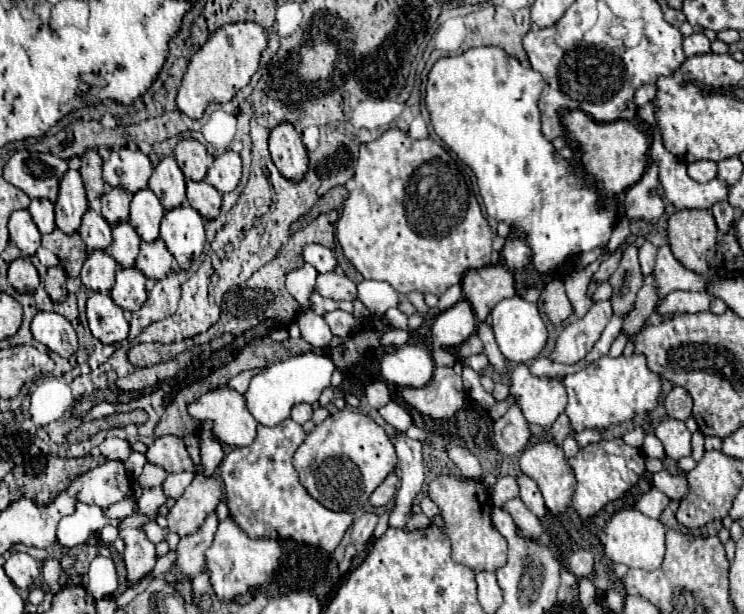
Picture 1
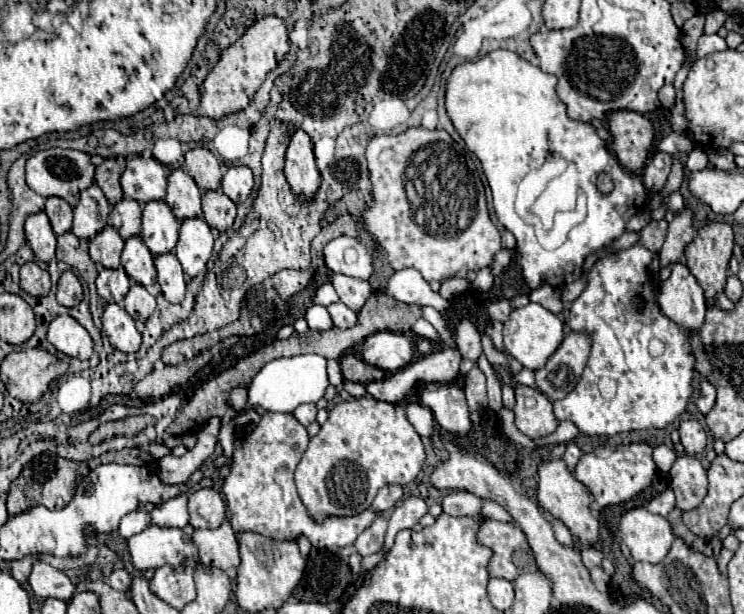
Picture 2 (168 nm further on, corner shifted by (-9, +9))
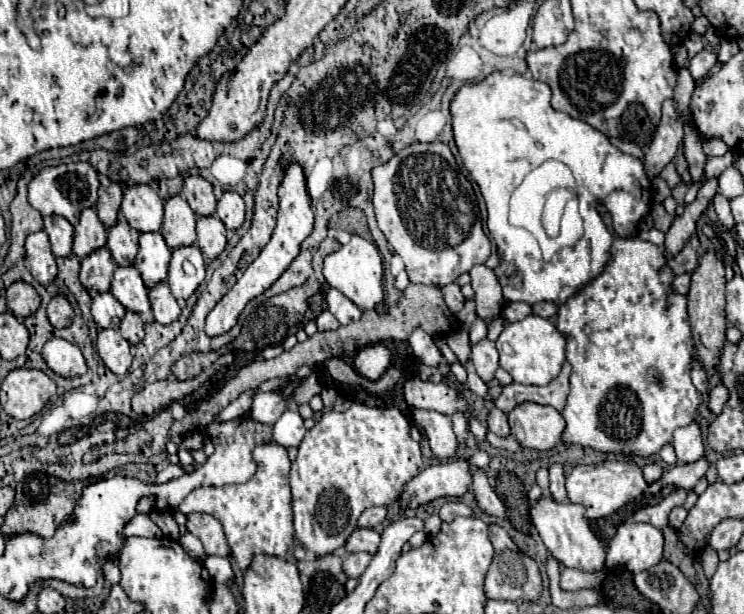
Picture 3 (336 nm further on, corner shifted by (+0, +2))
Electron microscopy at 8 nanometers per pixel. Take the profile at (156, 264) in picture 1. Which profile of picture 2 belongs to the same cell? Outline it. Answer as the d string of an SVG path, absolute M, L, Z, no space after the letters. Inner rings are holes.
M173 251L169 255L157 255L155 269L157 269L157 283L161 285L163 295L171 303L181 303L185 295L185 273L181 271L181 263L177 263L177 257Z

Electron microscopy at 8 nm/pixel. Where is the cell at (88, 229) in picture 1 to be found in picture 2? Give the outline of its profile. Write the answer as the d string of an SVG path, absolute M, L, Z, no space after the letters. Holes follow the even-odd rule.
M107 225L89 241L89 253L91 259L101 267L119 267L123 245L125 241L121 239L121 235L117 235L117 229Z

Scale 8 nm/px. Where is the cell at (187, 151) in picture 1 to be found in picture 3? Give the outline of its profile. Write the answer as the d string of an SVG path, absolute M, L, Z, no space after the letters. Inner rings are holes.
M202 176L186 178L180 194L186 198L186 202L190 204L190 208L198 218L212 216L216 212L216 198L212 192L212 184Z

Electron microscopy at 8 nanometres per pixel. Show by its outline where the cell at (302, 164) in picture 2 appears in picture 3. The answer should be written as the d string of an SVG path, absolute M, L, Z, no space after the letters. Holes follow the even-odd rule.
M292 164L288 170L286 170L286 176L280 184L280 190L278 190L278 196L280 196L280 210L278 210L278 220L276 220L276 228L274 228L274 234L270 238L270 242L264 246L264 250L260 252L260 256L246 268L246 272L242 274L242 278L236 282L236 286L224 294L224 298L214 306L214 310L208 314L206 318L206 326L204 326L204 332L210 336L210 338L216 338L216 336L222 336L226 334L236 322L238 322L238 316L240 312L244 310L244 306L260 296L262 292L266 292L286 270L288 266L292 264L292 260L300 254L300 244L304 242L304 238L308 238L308 234L312 232L312 224L314 224L314 212L312 212L312 204L310 204L310 198L306 194L306 180L304 180L304 174L302 174L302 168L298 164Z

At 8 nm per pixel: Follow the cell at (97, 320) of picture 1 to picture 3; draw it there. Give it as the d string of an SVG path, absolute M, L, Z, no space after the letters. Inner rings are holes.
M100 330L96 346L98 356L102 358L108 370L112 370L118 376L124 376L130 370L132 364L130 344L116 330Z

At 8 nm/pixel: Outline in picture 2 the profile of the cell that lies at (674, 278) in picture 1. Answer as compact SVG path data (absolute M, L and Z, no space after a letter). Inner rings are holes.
M683 261L673 263L669 279L661 283L659 307L673 323L697 331L705 319L707 301L695 275Z

